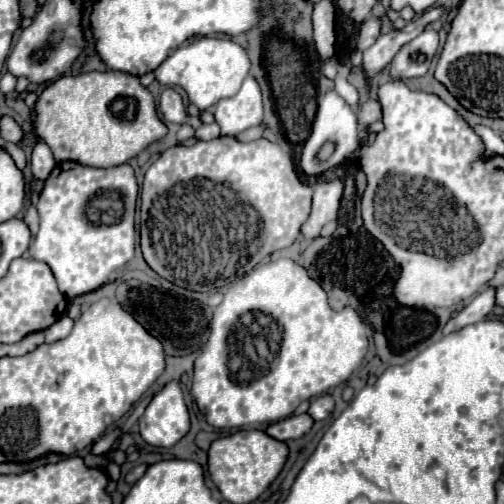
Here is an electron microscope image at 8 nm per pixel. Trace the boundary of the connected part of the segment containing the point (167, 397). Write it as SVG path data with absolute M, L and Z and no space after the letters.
M169 382L159 394L153 396L149 406L145 408L145 414L139 418L139 428L141 428L141 438L147 444L161 446L161 448L173 446L189 432L190 415L185 400L183 400L183 390L179 388L177 382Z

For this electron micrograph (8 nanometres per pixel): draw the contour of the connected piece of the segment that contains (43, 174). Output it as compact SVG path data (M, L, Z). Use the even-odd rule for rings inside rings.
M41 142L41 144L35 144L33 146L33 154L31 154L31 170L33 170L33 176L37 180L45 180L51 170L55 168L55 158L51 154L51 148Z

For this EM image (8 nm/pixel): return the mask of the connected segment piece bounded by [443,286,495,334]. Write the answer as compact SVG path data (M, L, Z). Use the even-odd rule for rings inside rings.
M489 286L487 290L483 290L481 294L477 294L459 314L455 314L447 326L445 326L445 334L451 334L455 330L461 330L463 326L467 324L475 324L475 322L481 322L485 320L495 308L495 288Z

